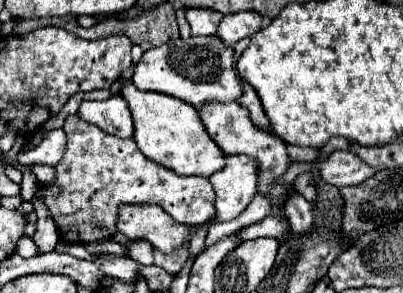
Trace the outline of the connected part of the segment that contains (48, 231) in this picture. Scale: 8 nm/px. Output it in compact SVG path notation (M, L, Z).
M35 196L31 204L35 206L35 212L37 212L37 216L39 216L39 220L37 220L37 230L35 230L35 234L33 234L33 242L37 244L39 254L51 252L51 250L55 250L55 246L57 246L57 242L59 242L57 230L55 230L55 226L51 224L51 220L49 220L49 216L47 216L49 212L47 212L43 200Z

